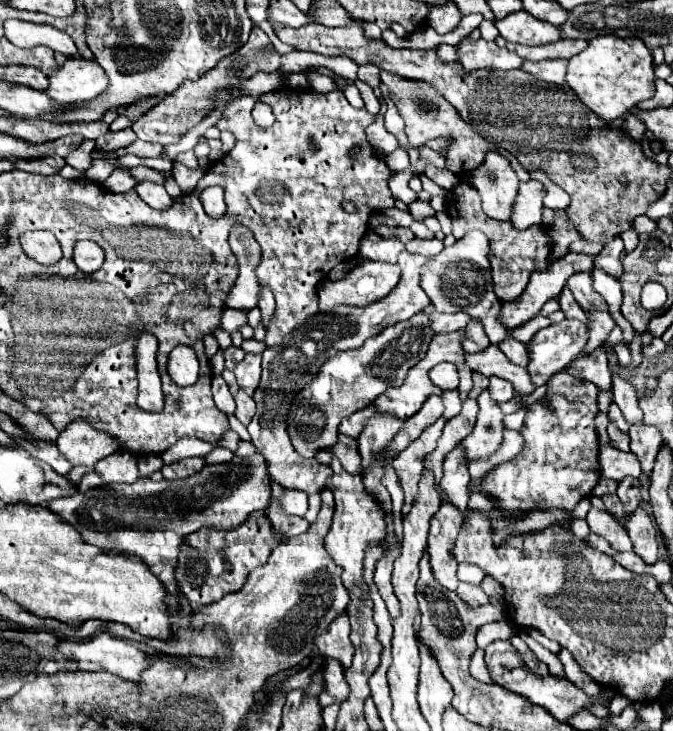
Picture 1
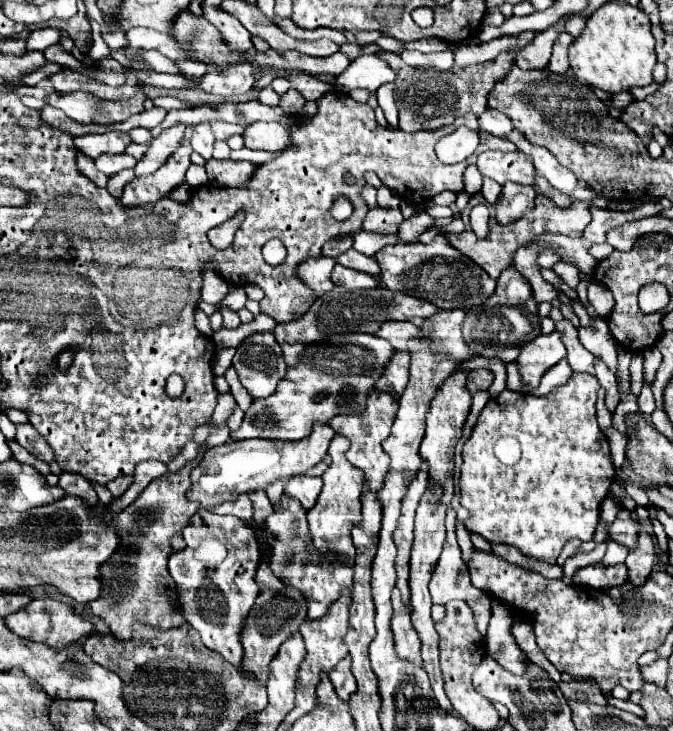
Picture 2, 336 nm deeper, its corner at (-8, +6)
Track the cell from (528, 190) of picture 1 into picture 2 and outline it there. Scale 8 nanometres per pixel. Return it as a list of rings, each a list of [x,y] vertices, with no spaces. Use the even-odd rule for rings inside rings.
[[[509,183],[501,187],[501,203],[497,199],[495,203],[495,219],[501,225],[507,225],[511,221],[517,221],[525,211],[533,209],[535,191],[529,185],[517,185]]]

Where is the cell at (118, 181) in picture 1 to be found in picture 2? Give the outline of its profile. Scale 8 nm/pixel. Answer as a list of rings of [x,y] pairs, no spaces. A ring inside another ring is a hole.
[[[187,127],[185,131],[185,141],[183,145],[175,151],[175,155],[171,155],[167,159],[167,163],[157,169],[151,177],[139,177],[133,179],[125,191],[123,191],[123,199],[121,203],[125,207],[139,207],[139,205],[149,205],[155,201],[165,199],[175,187],[185,183],[185,171],[191,165],[189,155],[191,155],[191,145],[189,139],[193,135],[193,127]]]

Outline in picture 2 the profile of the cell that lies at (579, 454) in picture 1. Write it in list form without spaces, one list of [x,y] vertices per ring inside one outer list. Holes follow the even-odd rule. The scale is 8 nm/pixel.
[[[573,373],[571,379],[565,385],[555,387],[553,391],[549,391],[547,395],[531,395],[531,393],[519,393],[519,391],[509,391],[505,389],[503,393],[499,393],[497,397],[491,397],[485,405],[485,409],[479,415],[479,421],[469,437],[469,441],[463,447],[463,467],[461,467],[461,477],[459,477],[459,489],[461,489],[461,497],[465,499],[465,507],[469,509],[471,517],[465,521],[465,527],[469,529],[469,533],[477,533],[481,537],[489,537],[489,543],[503,543],[503,545],[513,545],[517,547],[523,555],[527,557],[535,557],[539,561],[549,561],[555,563],[563,545],[573,539],[573,537],[593,537],[595,527],[599,523],[599,505],[601,501],[607,497],[611,481],[615,481],[615,467],[611,465],[611,457],[609,457],[609,443],[607,437],[601,433],[599,425],[597,425],[597,417],[595,417],[595,399],[597,399],[597,389],[599,389],[599,381],[595,375],[589,373]],[[503,435],[511,435],[521,443],[521,461],[515,463],[513,467],[503,465],[501,461],[497,461],[497,457],[493,455],[493,445],[499,437]]]

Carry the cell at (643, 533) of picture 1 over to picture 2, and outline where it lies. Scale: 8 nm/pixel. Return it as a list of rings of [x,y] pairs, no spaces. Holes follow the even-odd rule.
[[[647,533],[639,535],[639,543],[635,549],[629,551],[629,557],[625,561],[627,573],[629,573],[629,583],[631,585],[643,585],[653,571],[653,565],[657,561],[657,549],[653,539]]]

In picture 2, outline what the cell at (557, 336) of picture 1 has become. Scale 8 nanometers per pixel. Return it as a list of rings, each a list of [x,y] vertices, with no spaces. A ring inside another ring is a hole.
[[[557,331],[549,335],[537,335],[533,341],[525,343],[517,357],[517,367],[521,375],[521,391],[537,389],[541,377],[565,357],[567,357],[567,351]]]

